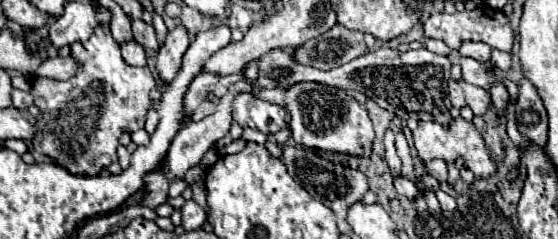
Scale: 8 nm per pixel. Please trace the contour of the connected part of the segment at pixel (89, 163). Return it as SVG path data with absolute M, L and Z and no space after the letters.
M97 26L93 36L87 42L75 42L71 46L71 52L79 62L79 72L71 80L59 82L39 76L33 78L31 96L41 112L35 122L37 132L33 138L33 150L49 156L57 166L69 170L75 176L99 176L113 162L117 162L115 150L119 146L119 136L123 132L133 132L143 128L145 114L151 108L149 92L157 86L157 82L149 72L149 68L133 68L123 62L119 44L113 40L109 26Z

